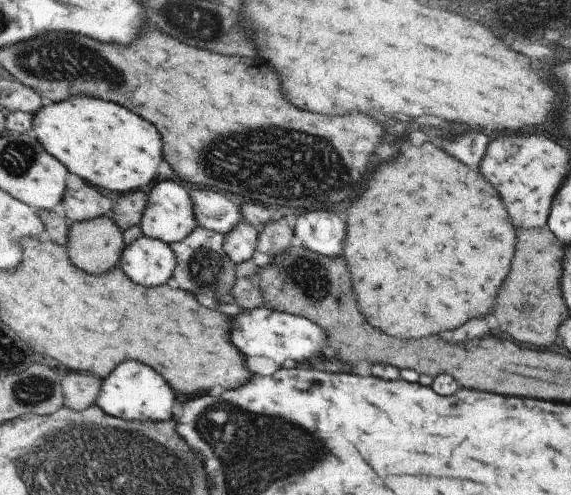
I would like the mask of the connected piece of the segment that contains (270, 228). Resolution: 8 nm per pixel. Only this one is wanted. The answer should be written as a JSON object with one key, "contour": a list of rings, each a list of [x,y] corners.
{"contour":[[[281,217],[277,221],[271,221],[271,223],[267,223],[263,227],[263,231],[259,233],[257,249],[271,258],[274,254],[285,253],[295,242],[294,229],[289,227],[285,217]]]}

